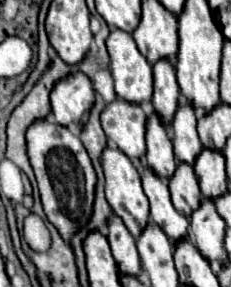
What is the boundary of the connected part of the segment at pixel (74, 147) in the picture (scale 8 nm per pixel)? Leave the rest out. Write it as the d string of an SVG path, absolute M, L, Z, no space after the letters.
M34 120L26 130L26 154L34 168L38 190L48 220L60 230L62 238L70 242L72 234L88 222L94 202L96 172L80 142L66 126L52 124L48 120Z

